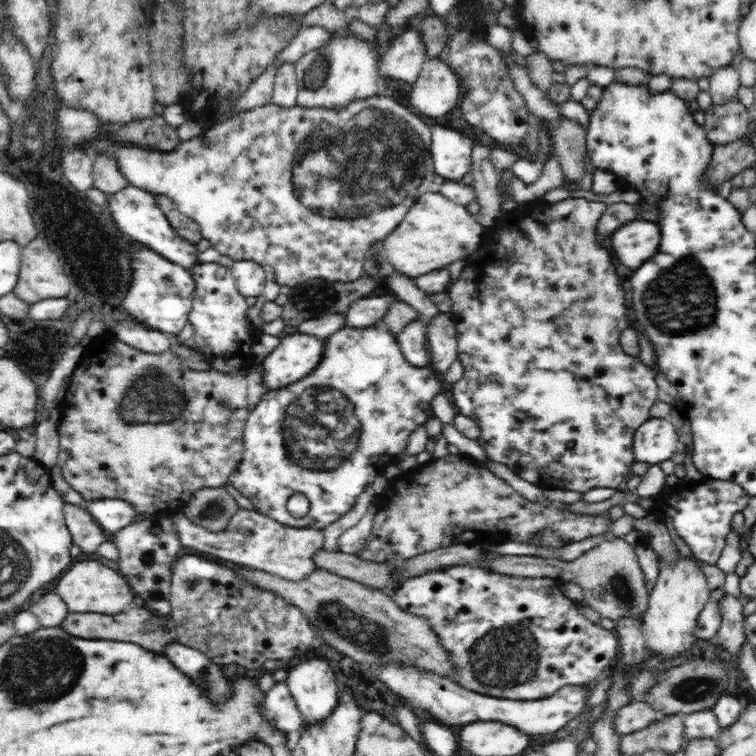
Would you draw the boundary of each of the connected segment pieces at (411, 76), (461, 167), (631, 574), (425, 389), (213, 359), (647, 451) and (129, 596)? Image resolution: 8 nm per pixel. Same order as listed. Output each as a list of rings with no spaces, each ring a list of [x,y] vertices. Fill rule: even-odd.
[[[412,27],[399,37],[388,37],[387,43],[390,48],[386,48],[382,58],[379,58],[378,72],[384,80],[404,80],[412,85],[428,58],[424,35],[418,27]]]
[[[432,126],[430,149],[433,167],[446,180],[461,181],[472,170],[473,140],[444,126]]]
[[[614,537],[602,541],[570,562],[537,556],[500,555],[489,561],[476,561],[475,564],[500,574],[526,578],[549,577],[561,583],[574,581],[582,587],[583,605],[594,608],[602,618],[618,620],[626,614],[643,616],[648,604],[649,591],[645,586],[638,557],[632,548],[633,545],[623,538]]]
[[[376,322],[366,328],[356,328],[355,326],[345,326],[338,332],[331,334],[326,339],[325,351],[320,364],[313,370],[311,375],[304,377],[298,382],[286,385],[282,388],[266,392],[260,402],[254,406],[243,430],[244,453],[242,461],[239,462],[239,470],[229,483],[232,484],[242,496],[248,498],[259,514],[268,516],[282,524],[296,528],[315,528],[322,530],[328,524],[336,522],[345,515],[355,504],[358,494],[369,484],[373,484],[381,475],[382,470],[388,465],[393,465],[404,450],[407,449],[408,435],[412,434],[416,427],[424,425],[433,415],[432,398],[442,392],[442,384],[432,375],[433,369],[430,366],[416,367],[405,360],[402,349],[397,341],[397,335],[392,334],[383,324]],[[301,492],[310,501],[310,512],[303,519],[295,519],[287,510],[289,498]]]
[[[217,262],[198,263],[190,269],[194,279],[194,298],[183,330],[173,338],[174,342],[202,352],[210,365],[209,370],[226,375],[238,374],[255,362],[252,352],[257,333],[247,316],[246,297],[237,289],[230,268]]]
[[[650,418],[633,435],[633,454],[636,461],[648,465],[660,464],[672,458],[681,448],[676,428],[669,419]]]
[[[86,560],[74,564],[74,568],[60,580],[58,586],[60,596],[70,606],[70,612],[100,612],[100,614],[118,614],[132,600],[137,598],[132,594],[131,587],[115,566],[106,566],[96,560]]]

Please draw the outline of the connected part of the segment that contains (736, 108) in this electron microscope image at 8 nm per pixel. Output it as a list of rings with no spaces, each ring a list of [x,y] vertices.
[[[739,98],[722,105],[712,105],[705,111],[703,124],[708,140],[714,145],[728,144],[750,134],[751,110]]]

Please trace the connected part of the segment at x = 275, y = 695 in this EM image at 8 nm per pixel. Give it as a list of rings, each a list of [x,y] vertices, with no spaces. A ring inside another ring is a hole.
[[[285,681],[275,683],[270,692],[264,696],[264,714],[272,718],[271,727],[284,731],[288,736],[297,736],[304,727],[301,712]]]

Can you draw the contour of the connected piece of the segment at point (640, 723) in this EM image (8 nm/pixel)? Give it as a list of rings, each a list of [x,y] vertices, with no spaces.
[[[632,700],[630,704],[623,706],[615,716],[616,731],[626,734],[640,731],[650,726],[656,718],[655,710],[644,700]]]

